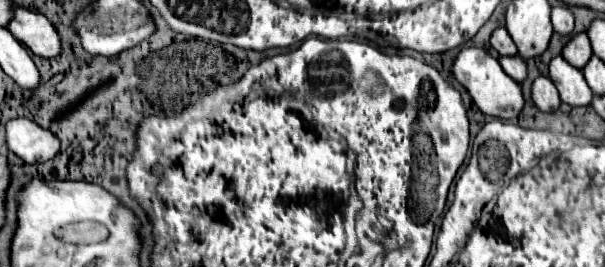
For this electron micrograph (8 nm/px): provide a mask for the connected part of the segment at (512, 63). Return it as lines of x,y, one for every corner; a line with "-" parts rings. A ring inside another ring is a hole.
508,56
508,58
500,58
500,66
504,68
504,72
514,78
516,82
524,82
528,76
528,68
524,64
524,60
520,56

